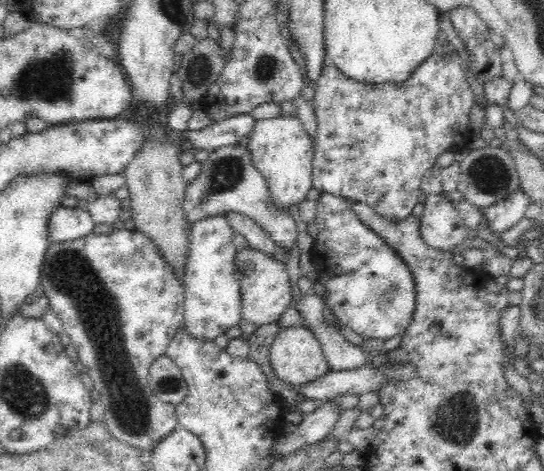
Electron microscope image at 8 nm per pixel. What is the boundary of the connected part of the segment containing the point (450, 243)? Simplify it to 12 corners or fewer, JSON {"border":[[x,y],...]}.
{"border":[[427,194],[420,237],[450,252],[470,236],[445,194]]}

